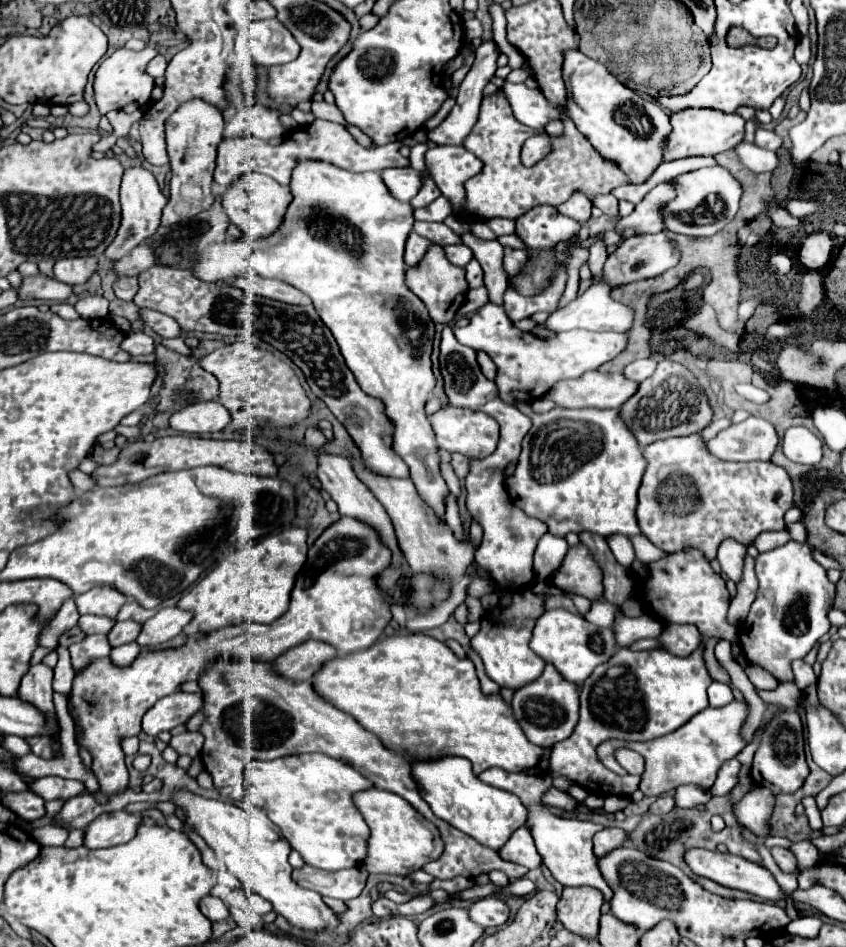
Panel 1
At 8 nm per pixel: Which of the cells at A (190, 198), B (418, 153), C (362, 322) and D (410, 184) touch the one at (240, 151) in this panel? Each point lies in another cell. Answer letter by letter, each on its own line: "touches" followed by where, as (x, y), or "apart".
A: touches (216, 151)
B: touches (417, 143)
C: touches (331, 164)
D: touches (395, 167)

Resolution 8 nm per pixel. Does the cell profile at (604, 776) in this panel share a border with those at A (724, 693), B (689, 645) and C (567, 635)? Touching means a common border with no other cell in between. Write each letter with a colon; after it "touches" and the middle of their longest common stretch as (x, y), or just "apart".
A: touches (707, 695)
B: touches (679, 657)
C: touches (599, 664)

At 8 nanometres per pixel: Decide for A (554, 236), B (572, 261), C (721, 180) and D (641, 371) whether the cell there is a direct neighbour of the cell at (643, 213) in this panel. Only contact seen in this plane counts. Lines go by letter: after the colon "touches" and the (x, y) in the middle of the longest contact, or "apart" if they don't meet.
A: apart
B: apart
C: touches (666, 204)
D: apart

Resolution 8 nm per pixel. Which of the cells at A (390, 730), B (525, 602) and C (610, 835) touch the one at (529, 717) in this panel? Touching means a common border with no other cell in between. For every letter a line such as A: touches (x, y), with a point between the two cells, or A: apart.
A: touches (524, 732)
B: touches (532, 680)
C: apart

